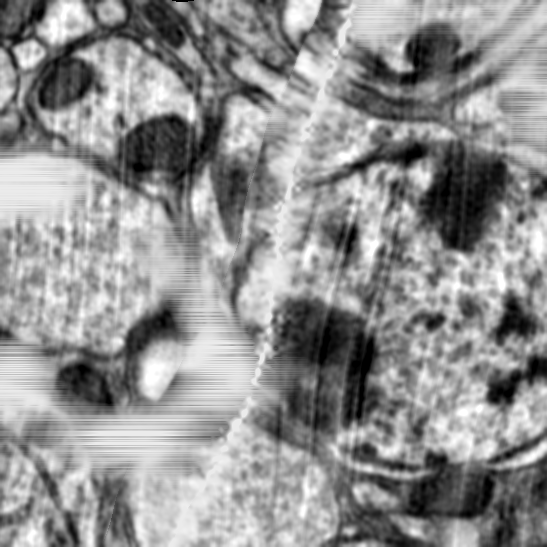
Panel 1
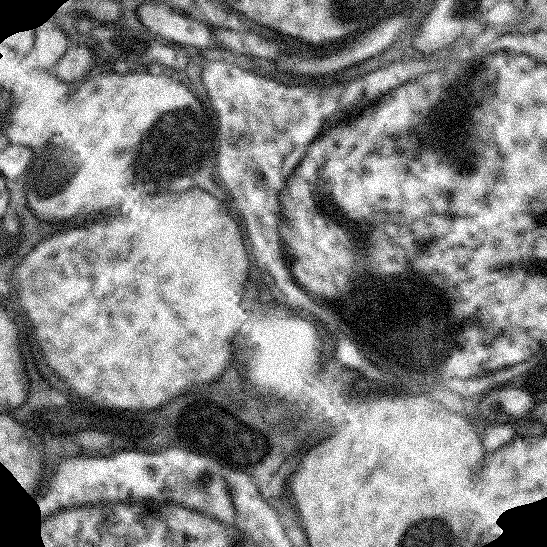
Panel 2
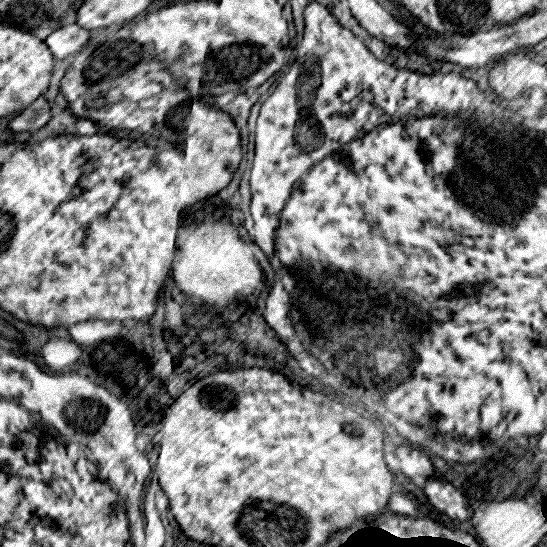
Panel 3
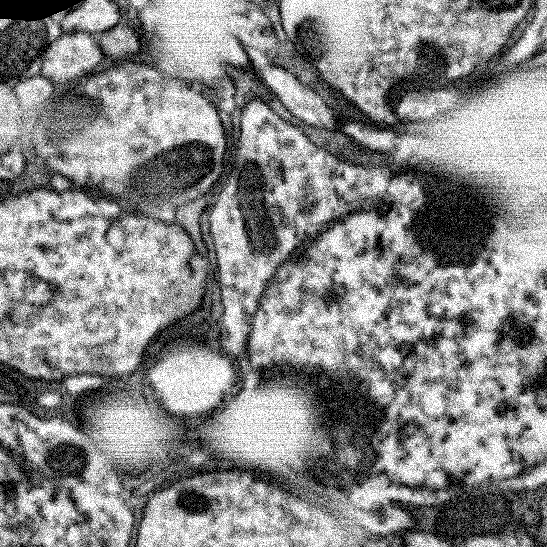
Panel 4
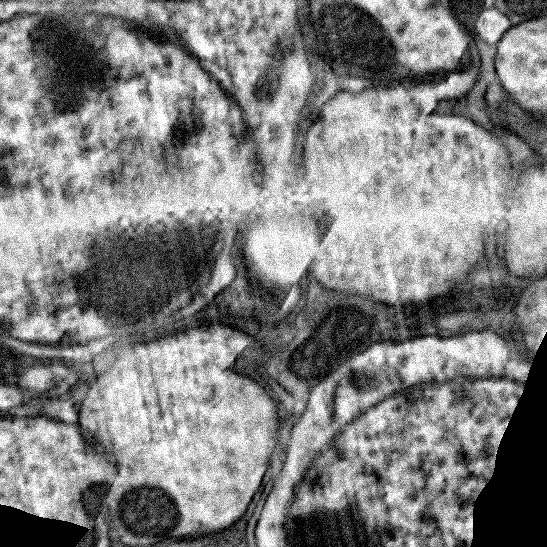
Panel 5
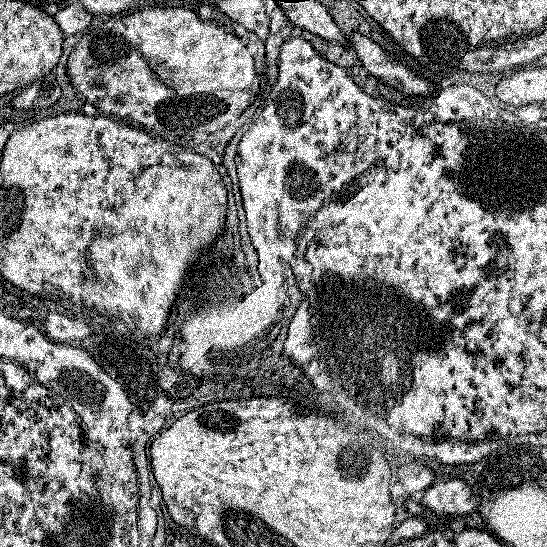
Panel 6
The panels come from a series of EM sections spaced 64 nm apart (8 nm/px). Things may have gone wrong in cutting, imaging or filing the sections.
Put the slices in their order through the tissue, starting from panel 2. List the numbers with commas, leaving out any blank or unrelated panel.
2, 5, 1, 4, 3, 6

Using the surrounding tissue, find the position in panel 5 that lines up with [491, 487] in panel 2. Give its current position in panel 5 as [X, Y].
[76, 455]

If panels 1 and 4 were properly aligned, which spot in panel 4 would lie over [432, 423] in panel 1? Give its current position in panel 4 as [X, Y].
[447, 444]

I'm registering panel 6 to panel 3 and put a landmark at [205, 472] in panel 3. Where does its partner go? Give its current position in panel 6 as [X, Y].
[199, 472]

